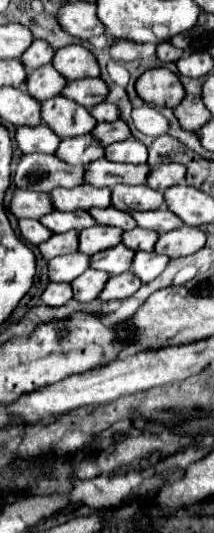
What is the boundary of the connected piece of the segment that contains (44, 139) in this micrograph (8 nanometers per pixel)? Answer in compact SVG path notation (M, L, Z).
M40 124L40 126L20 126L16 128L16 142L20 142L20 136L26 136L22 142L28 142L30 148L34 148L36 152L42 154L54 154L56 146L60 144L60 138L56 138L56 134L52 134L52 130L48 130L48 126Z

